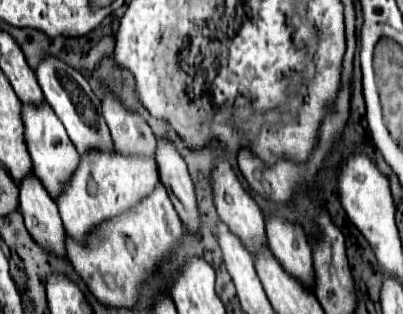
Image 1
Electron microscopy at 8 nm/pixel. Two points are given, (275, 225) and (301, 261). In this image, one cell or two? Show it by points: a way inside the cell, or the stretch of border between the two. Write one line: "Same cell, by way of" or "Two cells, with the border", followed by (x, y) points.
Same cell, by way of (287, 248), (292, 264)

